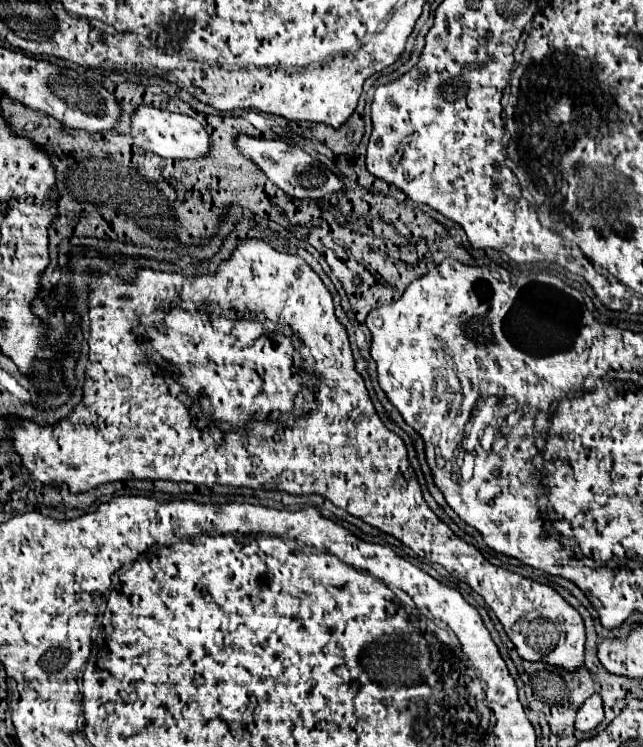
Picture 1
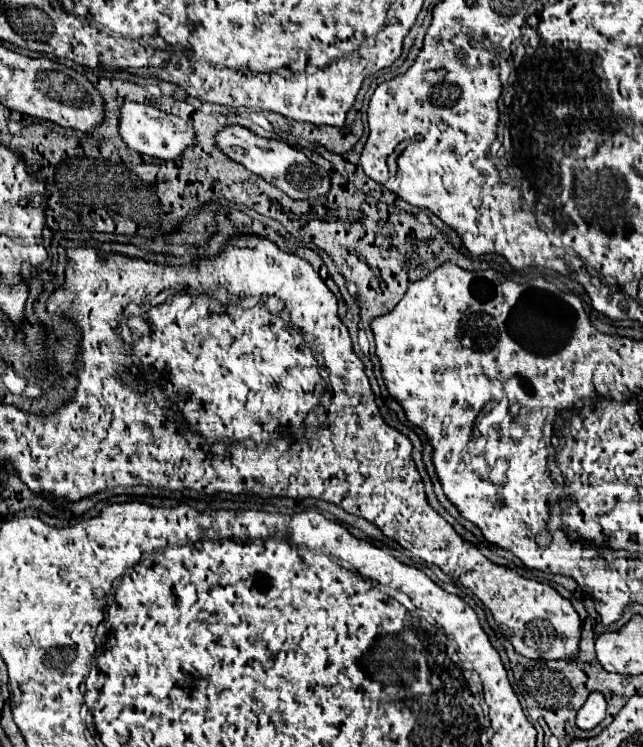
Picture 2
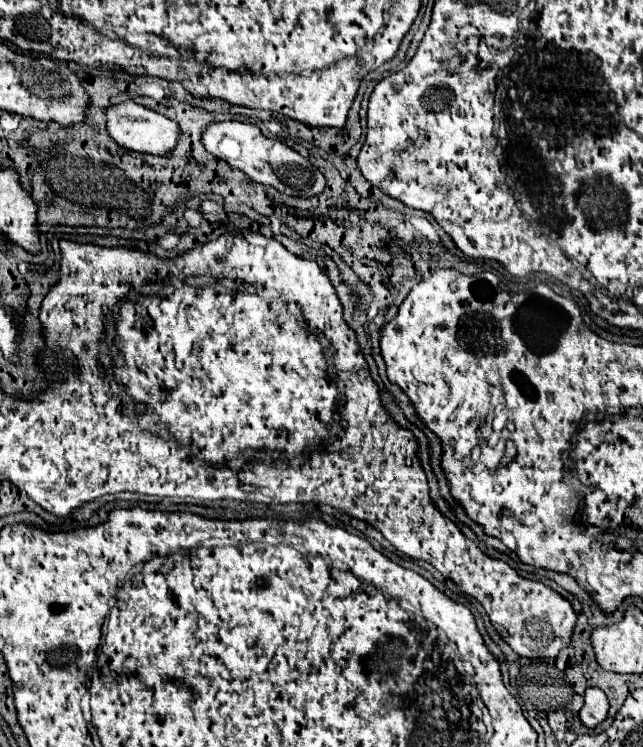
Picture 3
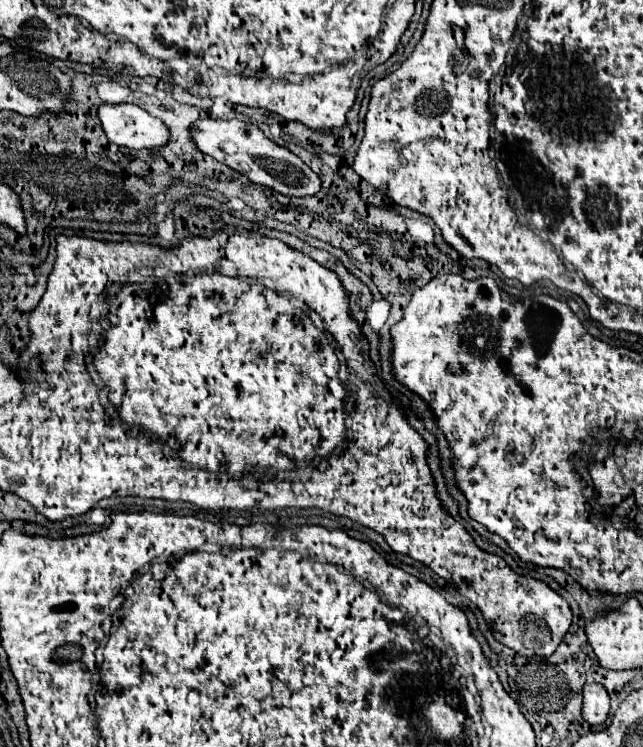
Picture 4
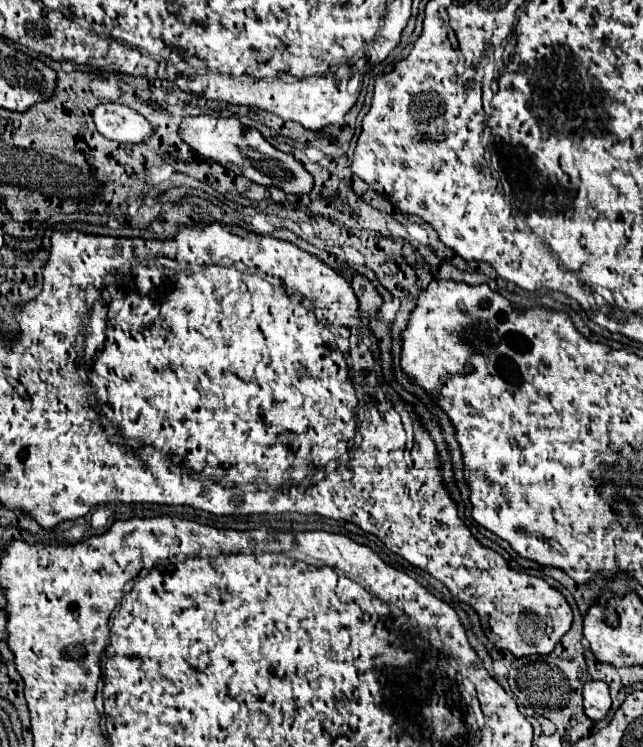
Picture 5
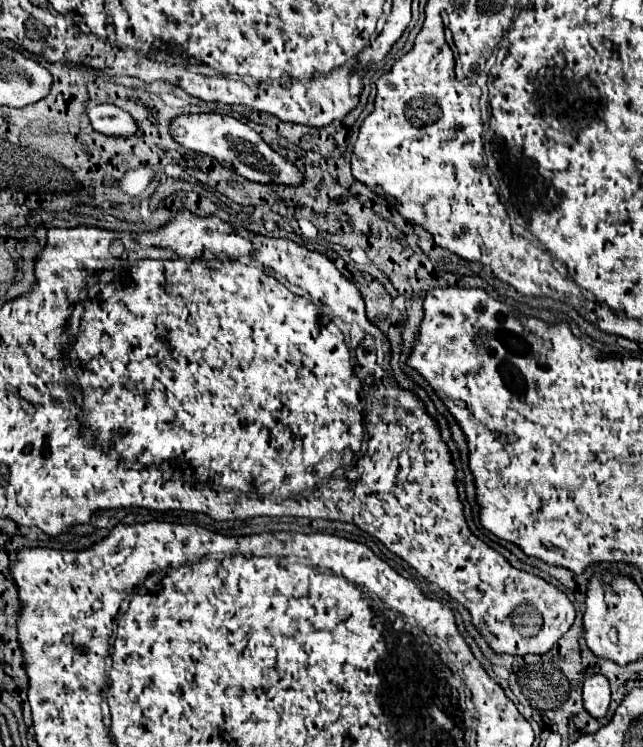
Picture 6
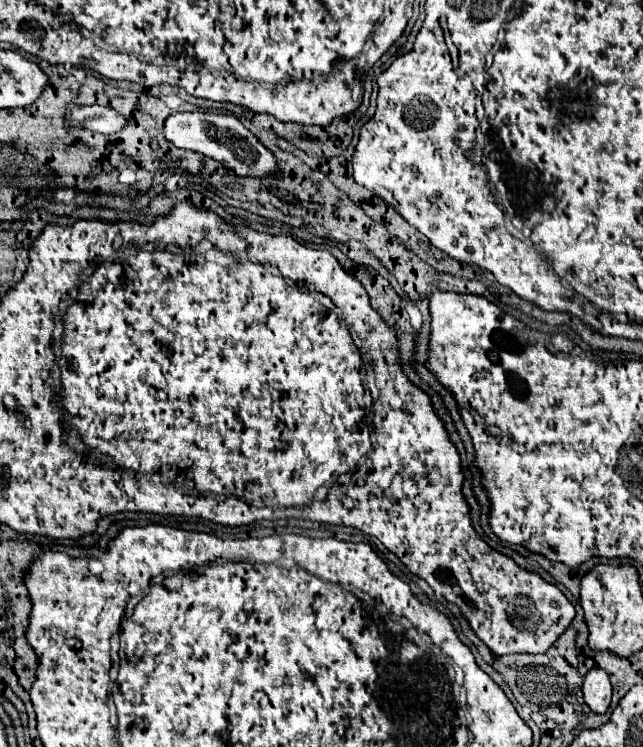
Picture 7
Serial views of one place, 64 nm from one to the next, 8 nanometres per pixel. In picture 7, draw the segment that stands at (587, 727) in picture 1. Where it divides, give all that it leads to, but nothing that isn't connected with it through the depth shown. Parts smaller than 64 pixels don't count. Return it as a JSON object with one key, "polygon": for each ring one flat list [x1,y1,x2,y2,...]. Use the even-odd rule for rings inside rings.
{"polygon":[[594,666,582,684,582,692,584,692,584,702,590,706,592,712,596,714,604,714,610,706,610,696,612,696,612,686,608,680,608,674]]}

